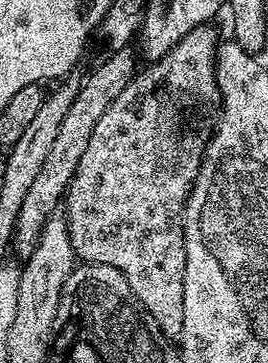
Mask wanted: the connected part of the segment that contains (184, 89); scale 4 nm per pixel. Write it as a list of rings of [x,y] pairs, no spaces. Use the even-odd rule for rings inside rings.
[[[206,24],[187,32],[187,36],[183,36],[171,48],[171,52],[163,55],[158,62],[149,62],[146,65],[146,70],[145,67],[138,69],[127,84],[127,88],[123,88],[123,92],[119,92],[119,96],[115,96],[111,108],[107,108],[107,112],[103,112],[103,116],[99,116],[99,124],[95,124],[95,132],[91,132],[91,140],[79,160],[79,168],[75,168],[75,176],[63,198],[63,217],[69,229],[74,255],[82,263],[110,266],[119,271],[127,280],[127,284],[131,284],[131,292],[135,292],[139,304],[143,304],[143,308],[147,308],[147,312],[151,312],[151,316],[155,316],[155,324],[159,324],[163,336],[167,336],[170,340],[180,339],[183,332],[183,276],[185,275],[183,215],[185,201],[189,199],[193,182],[201,171],[201,159],[205,156],[205,145],[213,136],[215,115],[218,113],[221,100],[221,93],[217,87],[219,37],[217,38],[216,32],[212,30],[213,28],[212,25]]]

